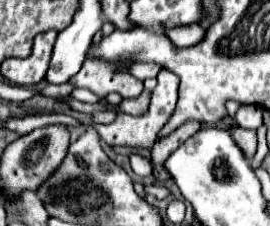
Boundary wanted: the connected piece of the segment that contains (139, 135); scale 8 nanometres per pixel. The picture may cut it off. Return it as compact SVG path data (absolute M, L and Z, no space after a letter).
M161 68L161 72L157 74L157 86L151 92L151 102L145 114L141 116L129 116L129 114L119 114L115 118L115 122L111 124L91 124L91 128L97 130L97 134L101 136L101 140L105 140L109 146L137 146L137 148L151 148L157 140L157 130L161 130L161 126L165 126L165 122L169 120L169 114L173 114L173 106L177 102L177 88L179 88L179 80L177 74L173 74L167 68Z

